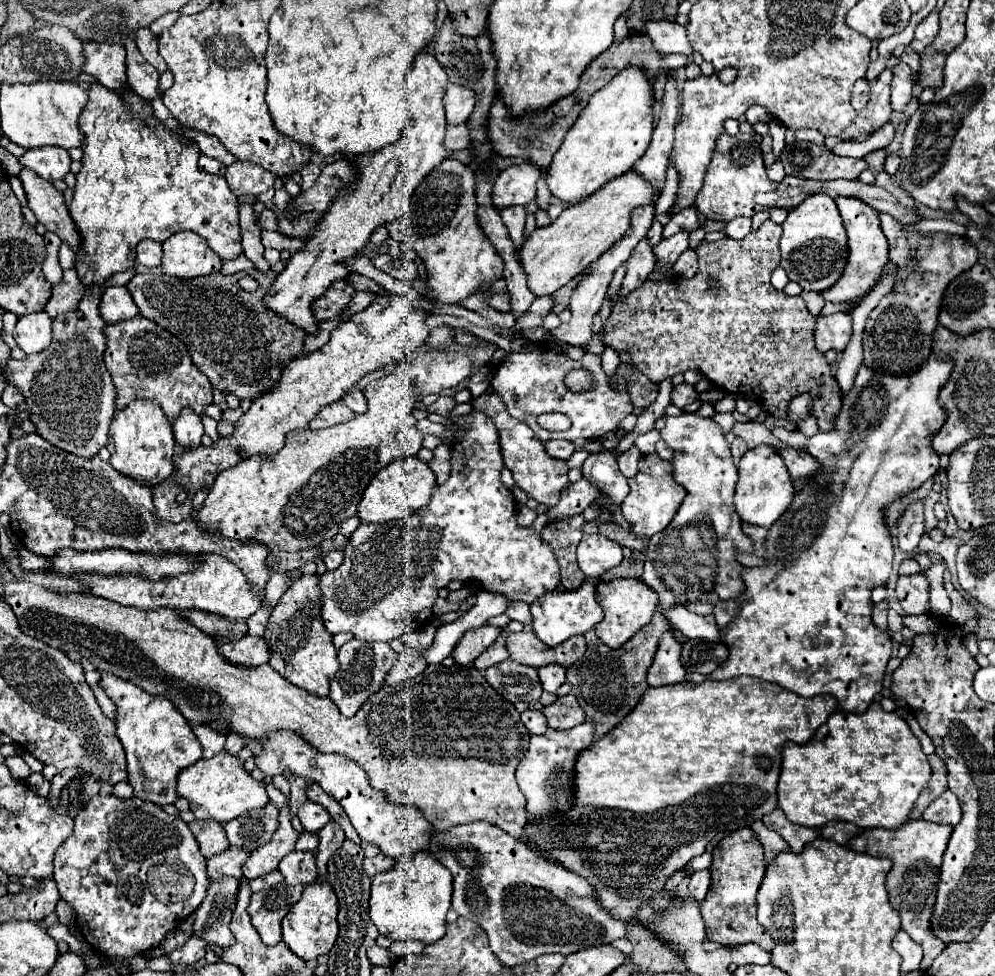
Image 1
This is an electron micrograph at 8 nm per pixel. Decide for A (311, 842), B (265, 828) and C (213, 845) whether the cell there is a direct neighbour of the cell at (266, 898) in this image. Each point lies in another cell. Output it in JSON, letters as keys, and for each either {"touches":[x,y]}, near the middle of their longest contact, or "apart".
{"A":"apart","B":"apart","C":"apart"}

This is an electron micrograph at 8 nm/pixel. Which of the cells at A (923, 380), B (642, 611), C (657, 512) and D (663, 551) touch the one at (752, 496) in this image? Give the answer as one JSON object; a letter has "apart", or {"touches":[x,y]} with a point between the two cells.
{"A":{"touches":[783,512]},"B":"apart","C":"apart","D":{"touches":[734,493]}}

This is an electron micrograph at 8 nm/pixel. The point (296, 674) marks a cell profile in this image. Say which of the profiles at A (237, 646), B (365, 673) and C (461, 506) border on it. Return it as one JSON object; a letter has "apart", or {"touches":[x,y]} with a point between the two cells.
{"A":{"touches":[268,648]},"B":{"touches":[334,673]},"C":{"touches":[321,609]}}

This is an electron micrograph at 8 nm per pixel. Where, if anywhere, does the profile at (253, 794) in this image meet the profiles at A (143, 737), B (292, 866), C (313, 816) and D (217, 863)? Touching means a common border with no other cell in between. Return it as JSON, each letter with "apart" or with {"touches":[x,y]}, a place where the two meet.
{"A":{"touches":[178,773]},"B":"apart","C":"apart","D":"apart"}

